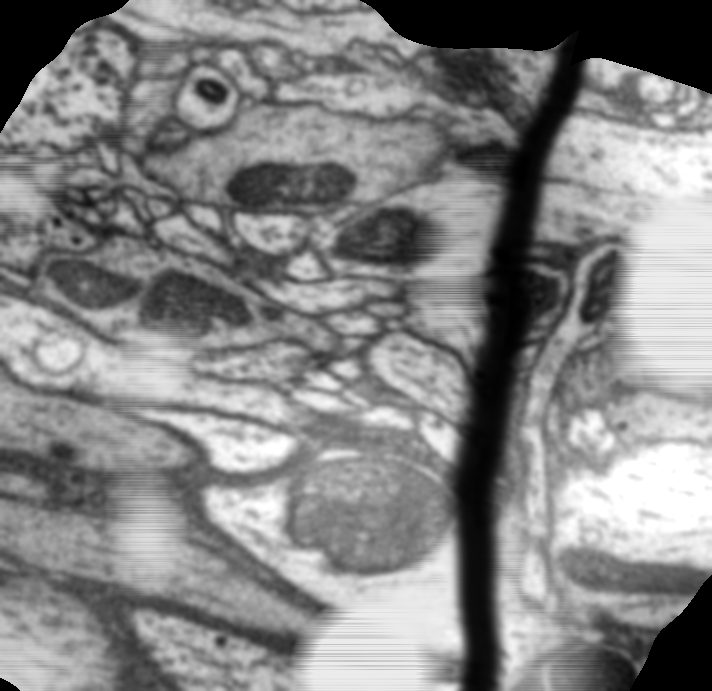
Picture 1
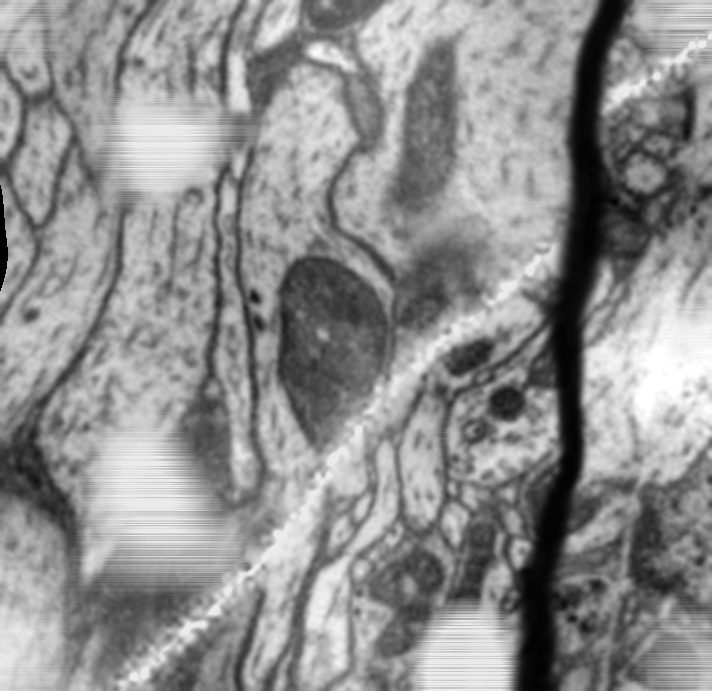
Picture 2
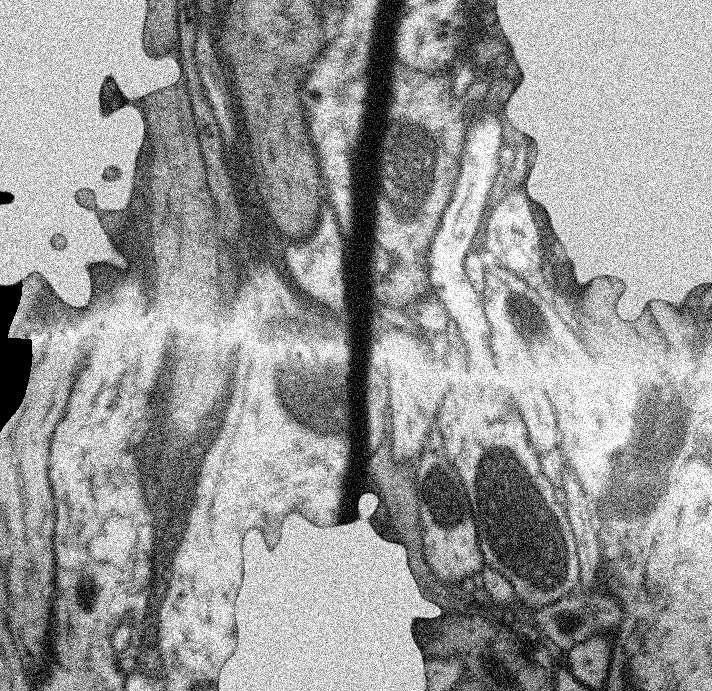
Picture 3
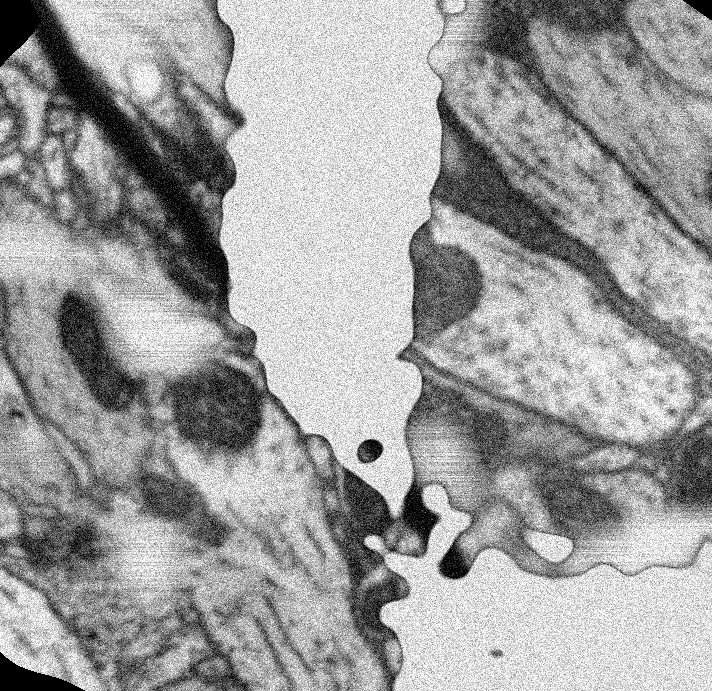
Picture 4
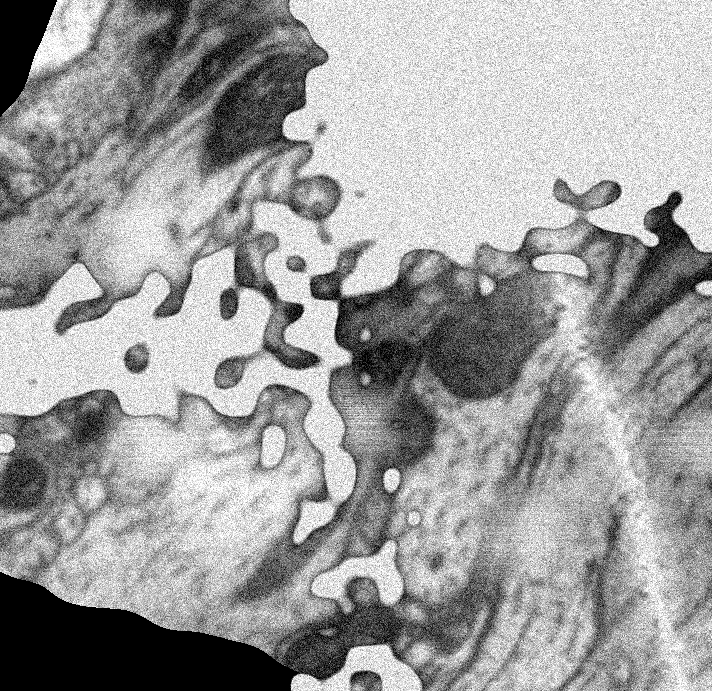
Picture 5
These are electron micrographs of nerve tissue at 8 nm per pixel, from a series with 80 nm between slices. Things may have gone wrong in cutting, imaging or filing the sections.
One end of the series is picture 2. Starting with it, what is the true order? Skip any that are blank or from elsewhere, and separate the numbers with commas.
2, 5, 4, 1, 3

